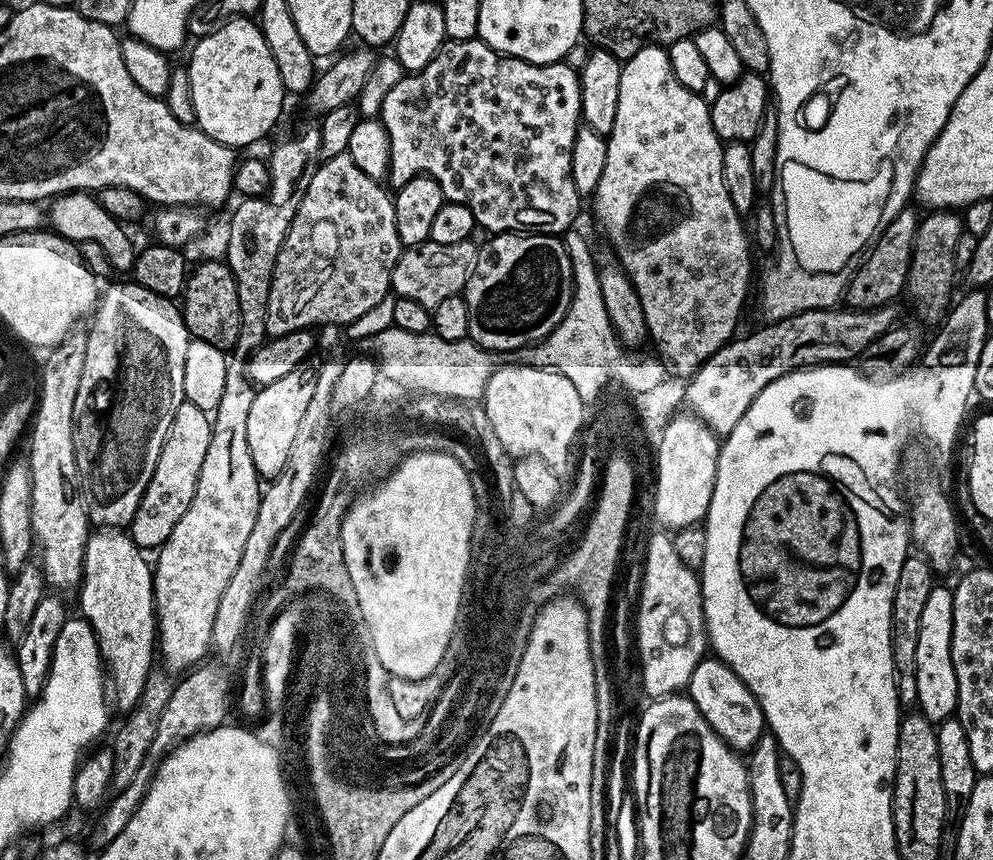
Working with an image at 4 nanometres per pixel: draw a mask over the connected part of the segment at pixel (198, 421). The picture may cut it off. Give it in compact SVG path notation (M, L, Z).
M183 400L174 413L174 422L170 422L170 430L166 430L166 442L162 442L158 466L154 466L154 474L150 474L150 482L142 494L142 502L138 502L138 510L130 525L131 538L141 550L160 549L170 538L170 534L174 534L174 526L182 522L182 514L190 510L211 433L209 413L198 410L194 402Z

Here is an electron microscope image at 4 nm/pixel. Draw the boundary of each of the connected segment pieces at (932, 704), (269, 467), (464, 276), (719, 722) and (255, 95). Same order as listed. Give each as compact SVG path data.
M934 586L926 597L926 607L922 609L922 622L918 626L918 694L916 704L927 720L939 722L949 719L956 711L958 682L952 661L952 588Z
M312 362L299 364L290 374L278 378L278 382L263 385L257 391L254 402L250 402L250 414L246 418L246 446L250 446L250 458L254 460L254 470L260 475L261 481L271 482L286 466L286 458L290 458L290 449L294 447L294 437L298 435L298 422L306 415L306 406L310 406L310 398L314 395L317 365Z
M429 240L426 244L404 248L393 268L391 291L399 298L414 298L414 302L422 302L422 306L431 310L438 306L438 302L463 293L468 279L472 277L477 251L472 240L454 242L451 246Z
M705 658L694 666L694 674L690 674L690 682L686 689L686 695L698 706L698 714L706 718L710 730L718 734L718 738L727 744L737 754L747 754L752 751L753 746L759 742L760 737L765 735L766 725L762 706L754 698L752 691L720 660Z
M235 16L233 20L225 20L221 28L214 30L214 34L199 37L193 44L196 45L192 48L192 57L186 63L186 71L194 98L195 127L210 138L237 150L243 149L243 144L262 139L275 126L284 108L286 93L282 78L278 78L274 54L270 54L270 46L266 46L266 38L262 38L259 23L248 16Z

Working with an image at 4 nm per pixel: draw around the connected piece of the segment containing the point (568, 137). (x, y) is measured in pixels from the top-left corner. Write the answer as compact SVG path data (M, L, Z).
M477 38L475 40L448 40L444 47L440 49L440 53L432 59L430 63L418 72L407 73L398 84L386 94L386 99L383 103L383 108L380 111L380 121L384 126L387 136L389 138L390 148L390 165L388 167L387 179L391 182L393 189L401 188L406 182L410 181L415 176L430 176L436 179L438 184L442 187L442 192L445 199L449 203L464 204L474 214L477 225L481 229L485 228L488 234L563 234L573 227L572 224L576 220L576 211L580 208L580 200L582 200L581 193L577 192L574 186L574 178L570 174L570 162L572 161L572 151L574 150L574 138L577 130L582 126L582 117L580 114L580 77L575 67L571 68L568 62L557 62L555 64L531 64L525 60L516 60L512 56L502 56L495 52L489 44L485 44L483 40Z

